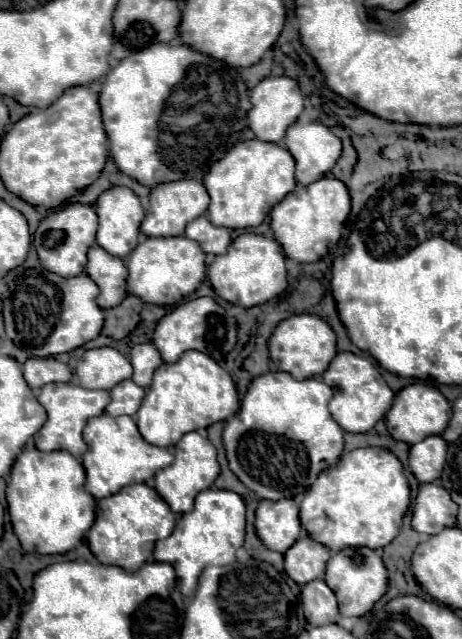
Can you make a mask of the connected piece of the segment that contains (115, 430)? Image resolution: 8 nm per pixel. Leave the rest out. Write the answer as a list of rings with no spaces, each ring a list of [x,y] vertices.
[[[101,414],[97,418],[91,418],[83,430],[83,440],[87,444],[87,452],[83,456],[83,468],[87,474],[85,490],[97,500],[101,500],[103,496],[113,496],[127,484],[147,482],[155,476],[157,470],[165,468],[173,460],[173,454],[167,448],[153,446],[141,438],[131,416],[113,418]]]

